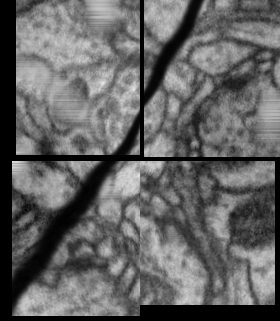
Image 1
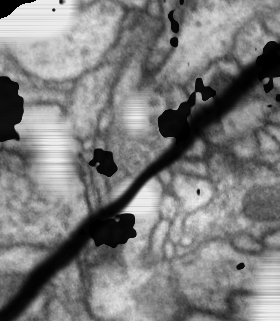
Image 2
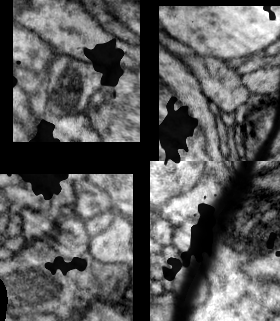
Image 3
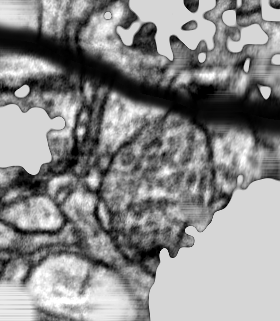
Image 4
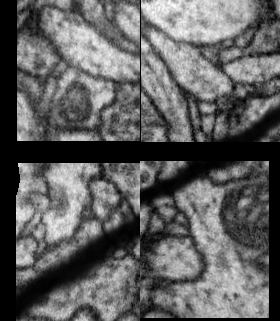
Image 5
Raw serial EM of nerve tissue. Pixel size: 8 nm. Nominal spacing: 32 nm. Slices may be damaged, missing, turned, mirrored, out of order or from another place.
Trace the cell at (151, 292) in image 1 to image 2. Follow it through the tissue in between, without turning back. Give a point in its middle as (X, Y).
(121, 288)

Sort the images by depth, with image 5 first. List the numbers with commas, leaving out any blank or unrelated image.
5, 3, 2, 4, 1

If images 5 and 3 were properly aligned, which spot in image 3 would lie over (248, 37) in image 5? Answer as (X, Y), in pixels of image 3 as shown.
(278, 50)

